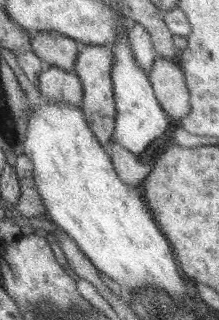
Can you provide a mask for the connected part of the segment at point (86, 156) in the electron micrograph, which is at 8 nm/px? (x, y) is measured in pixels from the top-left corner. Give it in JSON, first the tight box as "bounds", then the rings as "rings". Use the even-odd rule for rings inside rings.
{"bounds":[24,101,191,300],"rings":[[[45,101],[33,110],[28,110],[26,137],[24,137],[24,154],[33,165],[31,176],[42,197],[46,216],[62,228],[77,243],[78,248],[92,261],[98,272],[102,272],[118,282],[122,288],[124,299],[130,297],[132,289],[140,289],[142,285],[152,285],[170,293],[172,297],[191,300],[188,288],[184,286],[178,264],[174,260],[174,252],[170,242],[154,220],[151,210],[142,197],[141,188],[126,185],[116,174],[107,147],[100,144],[94,131],[86,123],[86,117],[78,105],[50,103]]]}

